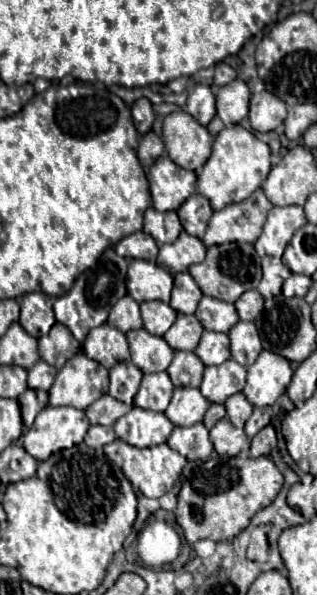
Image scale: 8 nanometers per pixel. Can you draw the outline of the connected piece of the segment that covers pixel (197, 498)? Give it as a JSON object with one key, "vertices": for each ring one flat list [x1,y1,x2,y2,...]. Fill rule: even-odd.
{"vertices":[[211,455,207,461,189,461,183,469,183,485,175,509,177,523,181,525,187,543,199,539,227,541,239,535,251,517,267,507,283,487,283,475,269,457,219,457]]}

